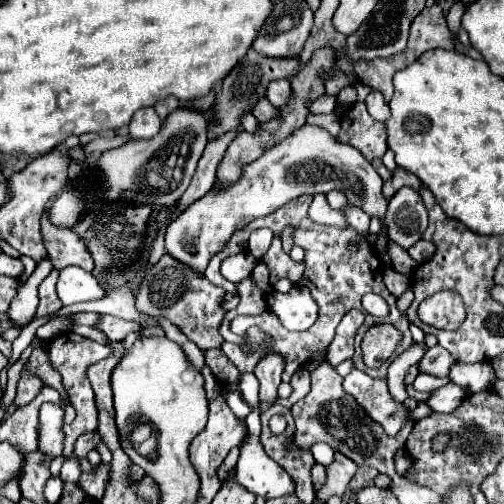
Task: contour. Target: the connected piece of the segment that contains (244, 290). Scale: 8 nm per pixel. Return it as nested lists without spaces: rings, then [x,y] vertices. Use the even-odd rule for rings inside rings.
[[[247,277],[247,279],[237,283],[237,295],[241,299],[239,305],[233,311],[225,313],[223,323],[221,323],[221,331],[219,333],[221,333],[221,337],[225,341],[233,341],[233,333],[227,327],[233,317],[237,317],[237,315],[261,315],[263,311],[267,311],[267,301],[265,301],[267,295],[255,285],[255,281],[251,277]]]

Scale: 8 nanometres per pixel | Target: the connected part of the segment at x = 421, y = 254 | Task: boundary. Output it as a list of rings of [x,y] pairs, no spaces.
[[[421,239],[413,249],[409,249],[409,253],[411,253],[411,257],[413,257],[417,263],[423,263],[423,261],[431,259],[431,255],[435,253],[435,243]]]

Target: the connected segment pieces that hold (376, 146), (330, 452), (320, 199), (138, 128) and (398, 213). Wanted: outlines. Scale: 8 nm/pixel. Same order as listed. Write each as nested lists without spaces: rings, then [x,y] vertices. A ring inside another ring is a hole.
[[[355,103],[341,115],[341,131],[337,141],[359,149],[369,163],[373,159],[381,159],[387,151],[385,125],[367,113],[365,103]]]
[[[319,442],[311,447],[312,454],[317,463],[329,466],[334,460],[334,450],[324,442]]]
[[[313,195],[313,203],[309,207],[309,217],[315,221],[315,223],[321,223],[321,225],[337,225],[337,227],[345,227],[347,221],[345,217],[339,213],[339,211],[333,211],[325,199],[325,195]]]
[[[153,107],[139,109],[129,123],[131,139],[151,139],[159,133],[159,129],[161,129],[161,119]]]
[[[401,187],[387,205],[383,225],[389,241],[403,249],[415,245],[427,229],[427,209],[419,193],[411,187]]]

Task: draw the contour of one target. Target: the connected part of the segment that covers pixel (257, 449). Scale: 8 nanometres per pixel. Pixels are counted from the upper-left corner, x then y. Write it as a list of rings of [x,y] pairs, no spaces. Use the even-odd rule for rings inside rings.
[[[253,409],[245,423],[249,427],[249,439],[241,449],[241,457],[237,461],[237,481],[247,487],[255,495],[263,495],[265,499],[281,497],[295,493],[295,481],[291,475],[277,465],[271,457],[265,455],[259,433],[261,433],[261,421],[259,421],[259,409]]]

